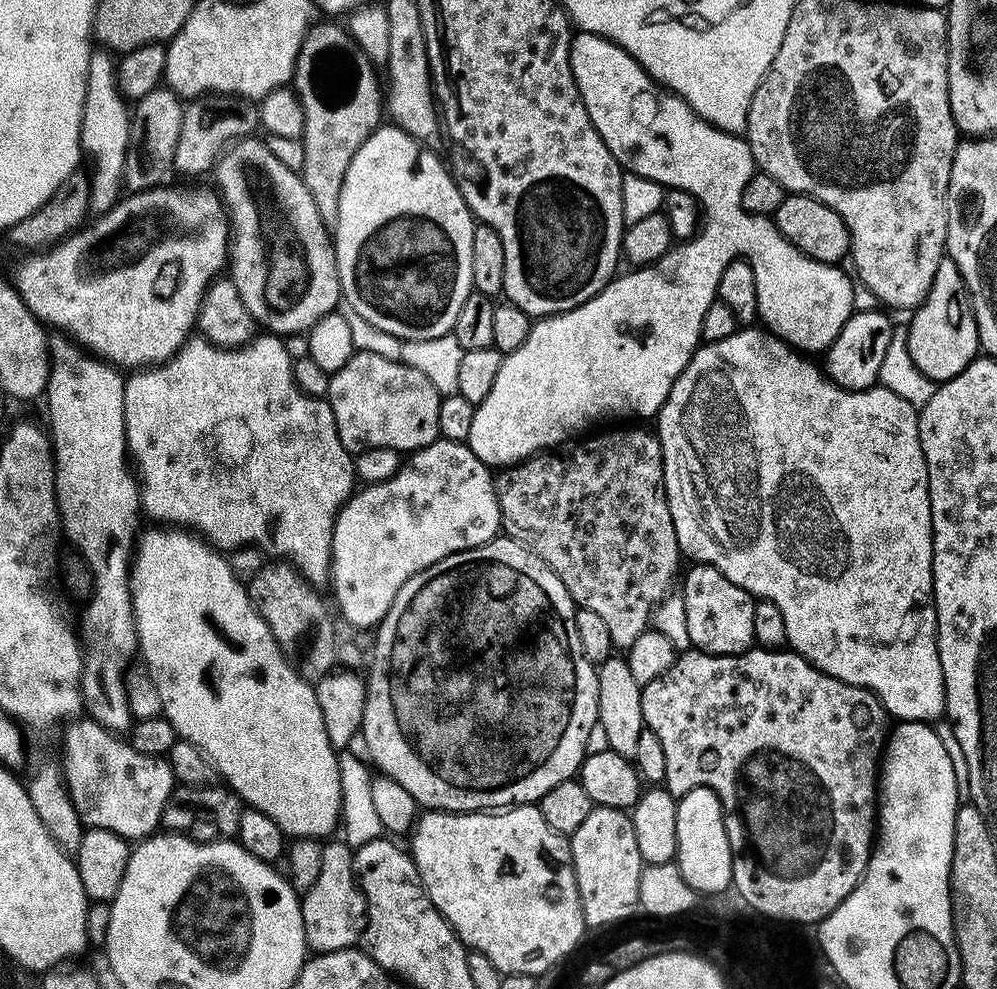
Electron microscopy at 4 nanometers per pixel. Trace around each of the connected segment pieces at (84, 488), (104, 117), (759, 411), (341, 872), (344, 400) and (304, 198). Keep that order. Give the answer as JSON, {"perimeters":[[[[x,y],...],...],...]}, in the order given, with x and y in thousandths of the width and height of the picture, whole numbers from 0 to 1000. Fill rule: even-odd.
{"perimeters":[[[[56,338],[48,345],[48,354],[50,357],[50,371],[48,374],[48,391],[46,401],[48,400],[48,429],[50,434],[50,444],[52,446],[52,464],[56,475],[56,513],[60,515],[60,528],[63,541],[68,541],[72,545],[71,553],[83,562],[84,567],[88,569],[88,575],[92,578],[92,601],[83,612],[84,620],[78,627],[78,642],[80,644],[80,653],[84,668],[82,669],[82,681],[80,683],[80,701],[84,707],[84,720],[97,732],[108,737],[113,742],[124,742],[131,737],[134,729],[130,722],[130,714],[126,710],[126,696],[124,694],[124,680],[130,674],[128,666],[138,659],[138,648],[136,646],[136,630],[132,620],[132,584],[130,581],[130,567],[134,562],[134,547],[138,542],[138,533],[136,529],[142,526],[142,515],[140,513],[140,494],[135,480],[128,478],[128,469],[130,473],[130,462],[128,460],[128,451],[125,449],[126,427],[124,426],[124,386],[125,381],[113,369],[106,364],[101,364],[79,348],[73,346],[67,339]]],[[[93,52],[88,61],[86,75],[86,95],[80,120],[80,153],[92,161],[90,171],[89,204],[91,213],[99,216],[114,209],[122,198],[124,161],[128,151],[128,130],[130,128],[130,105],[116,88],[117,62],[107,52]]],[[[746,330],[736,338],[732,338],[732,342],[724,342],[715,348],[707,347],[705,350],[699,351],[698,356],[692,362],[692,366],[686,371],[684,378],[676,386],[676,390],[672,394],[668,406],[660,418],[660,426],[662,425],[660,440],[662,442],[662,450],[664,451],[664,459],[666,460],[666,498],[672,512],[672,524],[676,528],[676,540],[680,544],[680,552],[683,559],[689,565],[691,562],[691,567],[699,570],[711,570],[711,572],[718,574],[724,580],[728,580],[728,584],[732,584],[732,588],[744,593],[744,597],[751,599],[755,605],[776,609],[776,613],[780,613],[780,617],[784,617],[784,625],[788,625],[788,641],[790,642],[790,651],[793,658],[808,664],[817,675],[850,692],[873,697],[882,706],[892,725],[898,726],[900,729],[942,729],[944,727],[942,724],[946,725],[949,720],[947,714],[947,687],[945,686],[945,669],[943,668],[941,653],[939,652],[939,613],[935,610],[935,521],[933,520],[933,495],[931,494],[929,463],[925,459],[925,451],[921,443],[920,414],[916,413],[913,406],[909,406],[909,402],[901,402],[901,398],[897,398],[886,390],[876,390],[863,395],[843,392],[842,389],[836,388],[819,369],[818,373],[810,364],[813,363],[809,359],[803,358],[793,348],[786,347],[781,340],[775,340],[773,336],[762,330]]],[[[330,848],[323,859],[323,881],[319,883],[315,896],[304,903],[301,919],[305,952],[314,964],[338,963],[344,959],[358,958],[369,935],[367,908],[357,891],[357,881],[353,879],[353,863],[354,858],[344,848]]],[[[357,355],[343,374],[330,379],[327,403],[331,415],[335,415],[339,443],[354,459],[375,452],[412,459],[442,444],[439,411],[443,399],[422,374],[413,373],[401,364]]],[[[240,141],[220,159],[215,167],[218,186],[216,186],[216,189],[219,191],[219,197],[227,211],[228,221],[231,223],[231,275],[233,271],[231,282],[233,287],[239,293],[247,313],[251,313],[251,317],[258,329],[270,337],[280,338],[286,342],[293,337],[308,337],[309,333],[317,329],[319,322],[338,314],[343,296],[341,282],[339,281],[339,269],[337,268],[337,249],[334,240],[331,238],[330,228],[319,216],[319,208],[315,208],[315,200],[311,200],[311,192],[307,192],[304,177],[283,168],[283,164],[279,164],[279,160],[275,160],[275,156],[271,156],[268,145],[264,141],[257,141]]]]}

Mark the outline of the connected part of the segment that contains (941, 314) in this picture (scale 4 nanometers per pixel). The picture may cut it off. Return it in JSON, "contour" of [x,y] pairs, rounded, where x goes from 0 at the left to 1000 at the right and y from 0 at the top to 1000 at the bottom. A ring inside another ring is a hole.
{"contour":[[[948,261],[941,265],[937,285],[914,320],[915,325],[909,329],[913,362],[917,370],[921,370],[921,374],[925,374],[925,378],[936,386],[946,386],[965,378],[965,374],[969,374],[984,355],[971,290],[956,263]]]}

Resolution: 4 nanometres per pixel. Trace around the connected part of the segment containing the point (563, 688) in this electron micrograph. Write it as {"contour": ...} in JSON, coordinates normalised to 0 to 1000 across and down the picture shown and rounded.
{"contour":[[[505,540],[498,541],[497,545],[487,548],[478,554],[468,554],[462,558],[451,560],[447,564],[435,568],[431,573],[424,574],[419,580],[412,582],[399,597],[399,601],[389,615],[388,621],[381,626],[380,632],[376,636],[376,639],[378,638],[377,652],[373,655],[373,668],[370,666],[367,671],[369,679],[367,678],[367,691],[365,693],[365,734],[363,745],[371,758],[370,766],[372,771],[374,774],[377,772],[378,778],[376,777],[376,780],[390,785],[395,791],[399,791],[399,795],[403,795],[403,799],[407,799],[407,803],[411,803],[411,807],[415,807],[422,818],[455,821],[458,823],[484,821],[486,819],[509,819],[517,817],[519,813],[538,813],[548,803],[552,803],[552,799],[556,799],[556,795],[575,788],[582,780],[582,771],[586,769],[589,758],[588,750],[592,740],[600,736],[599,676],[590,668],[588,661],[584,661],[584,649],[580,649],[580,637],[576,633],[578,617],[578,611],[572,605],[568,593],[564,593],[564,584],[560,584],[560,580],[556,580],[556,576],[552,576],[552,572],[548,572],[548,568],[544,568],[544,564],[540,564],[540,560],[536,560],[529,552],[521,550],[519,546],[511,546]]]}

